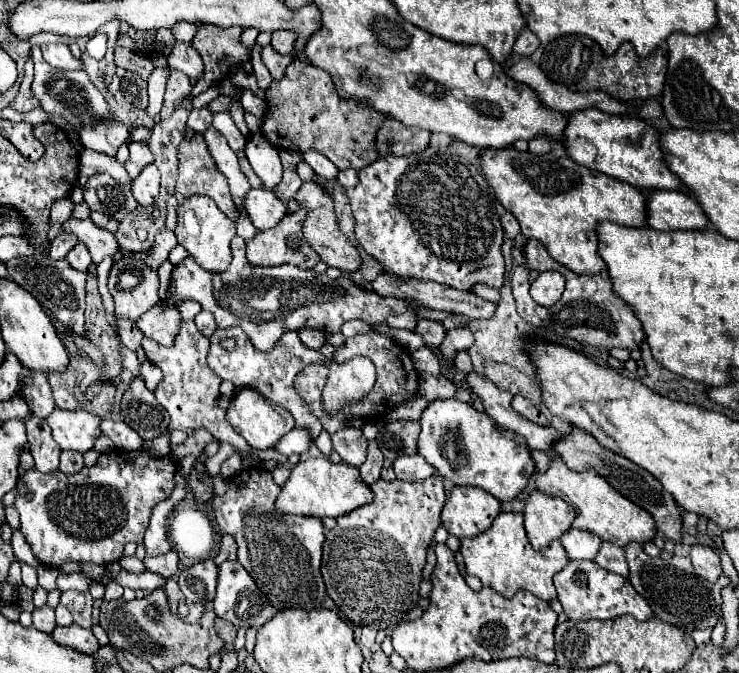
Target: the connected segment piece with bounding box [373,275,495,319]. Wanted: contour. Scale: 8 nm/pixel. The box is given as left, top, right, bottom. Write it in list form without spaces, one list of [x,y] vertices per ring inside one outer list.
[[[375,277],[373,289],[379,295],[399,299],[419,299],[429,309],[443,309],[449,313],[465,315],[467,319],[487,319],[495,313],[495,303],[477,297],[475,293],[461,293],[435,285],[431,281],[395,281],[395,277]]]

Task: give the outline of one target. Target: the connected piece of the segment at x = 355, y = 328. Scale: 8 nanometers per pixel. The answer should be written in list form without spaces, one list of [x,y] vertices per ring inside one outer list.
[[[353,319],[353,321],[347,321],[343,327],[341,327],[341,333],[345,337],[351,337],[355,333],[367,333],[367,331],[373,331],[373,327],[365,321],[359,321],[359,319]]]

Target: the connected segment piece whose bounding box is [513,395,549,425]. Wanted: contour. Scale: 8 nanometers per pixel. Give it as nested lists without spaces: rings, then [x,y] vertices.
[[[515,395],[515,397],[513,397],[513,409],[515,409],[521,417],[525,417],[525,419],[537,423],[537,425],[549,425],[549,419],[545,417],[545,413],[543,413],[541,409],[537,409],[531,401],[527,401],[527,399],[521,397],[521,395]]]

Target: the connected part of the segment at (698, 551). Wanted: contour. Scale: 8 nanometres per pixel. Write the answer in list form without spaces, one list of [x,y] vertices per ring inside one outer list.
[[[703,543],[693,545],[689,557],[693,561],[693,567],[695,567],[697,575],[711,581],[711,583],[723,573],[721,565],[719,565],[719,555],[709,545],[703,545]]]

